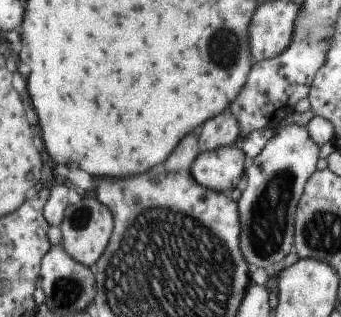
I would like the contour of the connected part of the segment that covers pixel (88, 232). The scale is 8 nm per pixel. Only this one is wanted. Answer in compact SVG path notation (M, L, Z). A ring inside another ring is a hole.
M83 193L76 204L67 204L62 220L57 225L61 232L60 244L75 261L93 268L108 244L112 232L112 215L107 206L99 203L92 194Z

